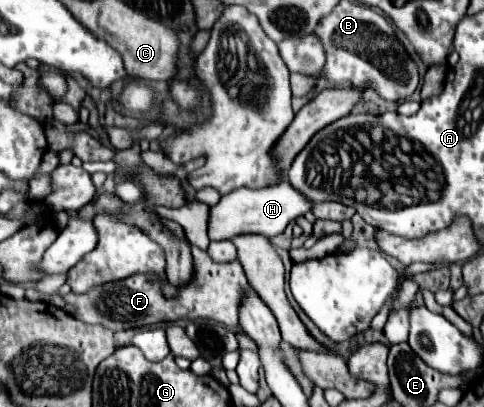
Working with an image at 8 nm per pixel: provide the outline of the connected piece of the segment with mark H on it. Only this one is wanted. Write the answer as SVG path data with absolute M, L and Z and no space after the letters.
M286 178L280 184L264 186L258 190L244 188L234 190L232 194L226 194L220 198L216 206L210 210L210 222L208 222L208 236L210 240L228 240L236 234L262 234L266 238L274 238L284 228L294 222L298 216L304 216L310 212L314 202L306 198L300 190L296 190Z

